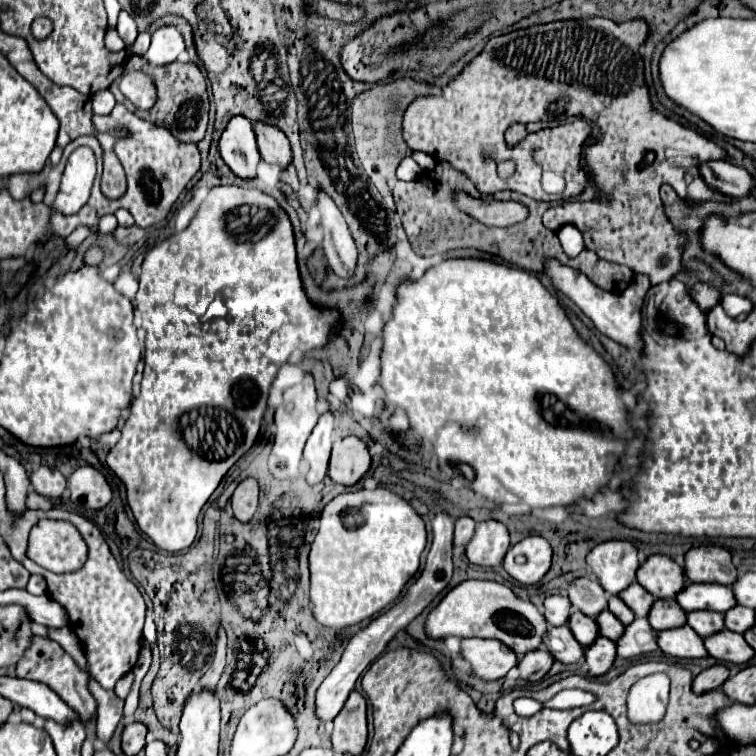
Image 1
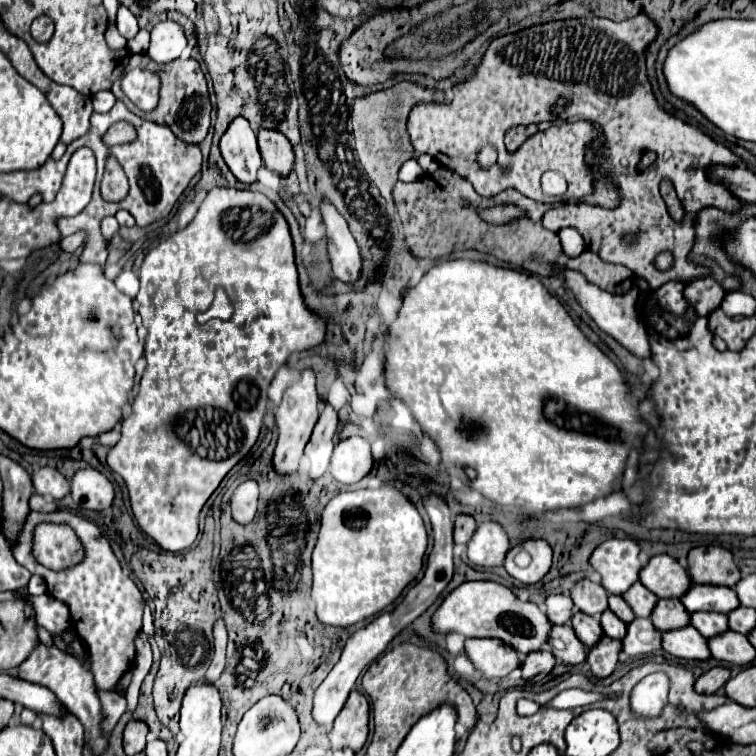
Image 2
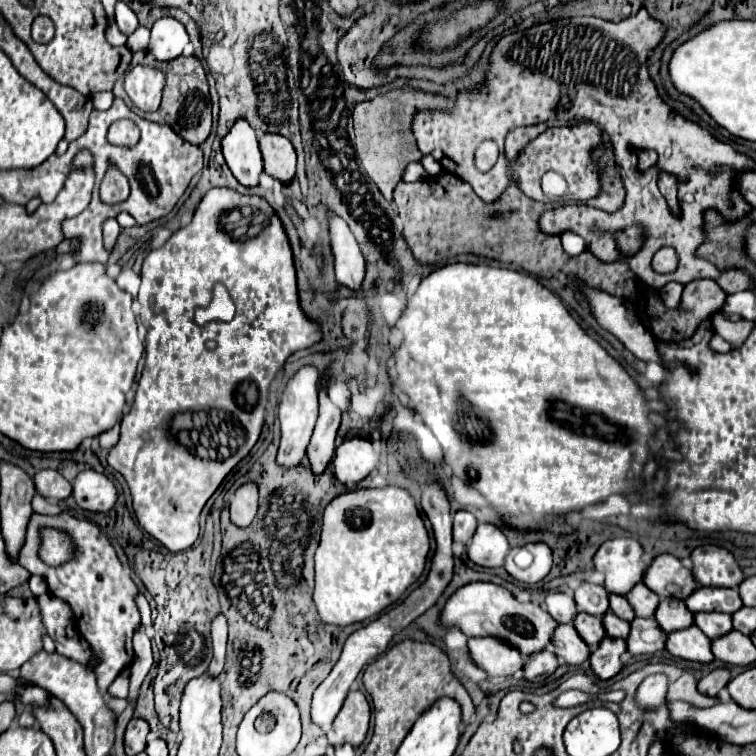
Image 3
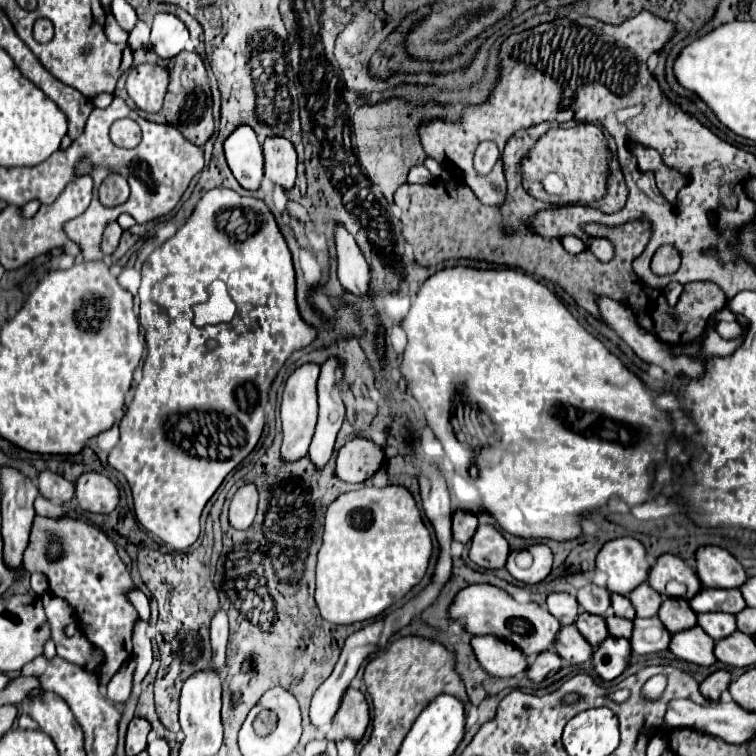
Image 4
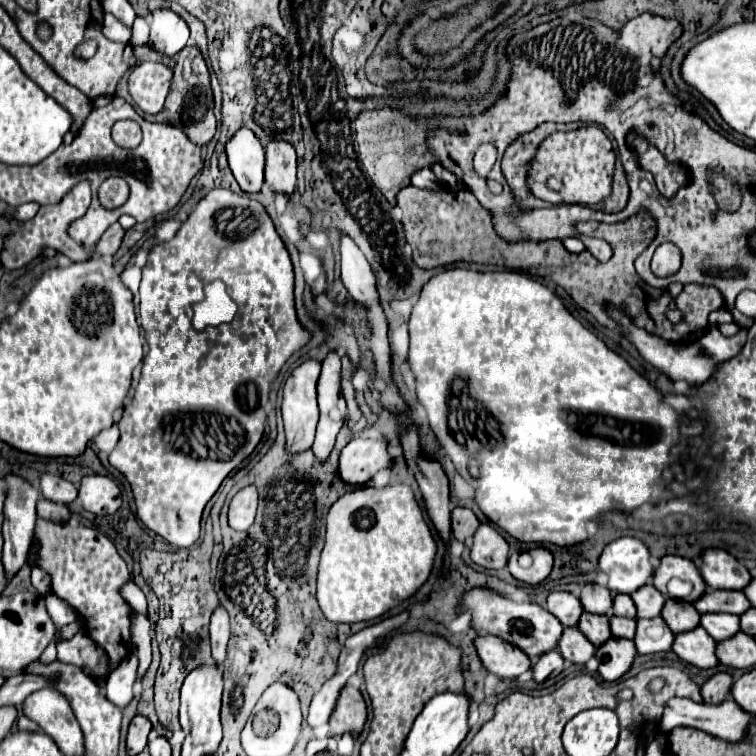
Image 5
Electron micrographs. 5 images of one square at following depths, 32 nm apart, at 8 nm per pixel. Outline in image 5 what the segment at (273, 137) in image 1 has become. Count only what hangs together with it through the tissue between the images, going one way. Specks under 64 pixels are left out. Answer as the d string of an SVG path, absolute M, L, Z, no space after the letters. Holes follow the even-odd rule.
M284 140L266 146L266 184L274 194L292 196L296 190L296 152Z

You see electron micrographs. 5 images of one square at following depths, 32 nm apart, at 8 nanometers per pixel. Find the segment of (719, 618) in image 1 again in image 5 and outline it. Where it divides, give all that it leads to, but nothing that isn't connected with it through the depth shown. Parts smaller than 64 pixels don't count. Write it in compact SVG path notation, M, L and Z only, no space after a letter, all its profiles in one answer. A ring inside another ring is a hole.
M702 614L700 626L716 640L728 640L740 630L740 618L732 614Z

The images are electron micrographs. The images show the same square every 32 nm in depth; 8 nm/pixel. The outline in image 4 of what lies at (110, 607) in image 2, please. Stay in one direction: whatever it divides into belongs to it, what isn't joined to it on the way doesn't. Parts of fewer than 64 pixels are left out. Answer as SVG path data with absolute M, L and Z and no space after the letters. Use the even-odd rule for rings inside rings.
M36 516L30 544L24 552L24 568L46 574L52 594L64 598L78 612L76 616L86 632L86 638L106 656L100 672L100 684L106 686L110 676L132 656L132 628L138 620L138 612L126 598L126 592L134 586L130 572L120 560L110 538L96 526L68 516L60 520ZM52 540L58 540L62 548L62 556L58 560L48 558L48 546Z

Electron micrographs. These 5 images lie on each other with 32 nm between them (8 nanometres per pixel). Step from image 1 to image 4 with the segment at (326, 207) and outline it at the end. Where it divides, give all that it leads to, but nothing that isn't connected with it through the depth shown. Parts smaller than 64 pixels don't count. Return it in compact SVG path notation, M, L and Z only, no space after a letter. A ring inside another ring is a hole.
M336 226L336 252L338 252L338 280L358 298L370 296L370 268L358 244L344 226Z

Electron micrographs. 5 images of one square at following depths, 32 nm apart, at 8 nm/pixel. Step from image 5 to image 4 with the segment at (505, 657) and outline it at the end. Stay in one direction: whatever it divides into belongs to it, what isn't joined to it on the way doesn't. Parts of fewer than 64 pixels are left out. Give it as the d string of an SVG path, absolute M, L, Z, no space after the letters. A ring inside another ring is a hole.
M474 636L472 648L482 668L496 678L512 678L528 668L526 656L496 636Z

